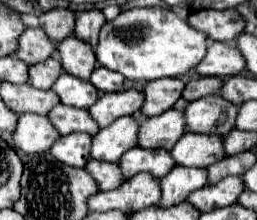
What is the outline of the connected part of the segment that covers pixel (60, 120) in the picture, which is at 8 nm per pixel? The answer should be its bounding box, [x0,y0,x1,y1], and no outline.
[48,103,98,135]

